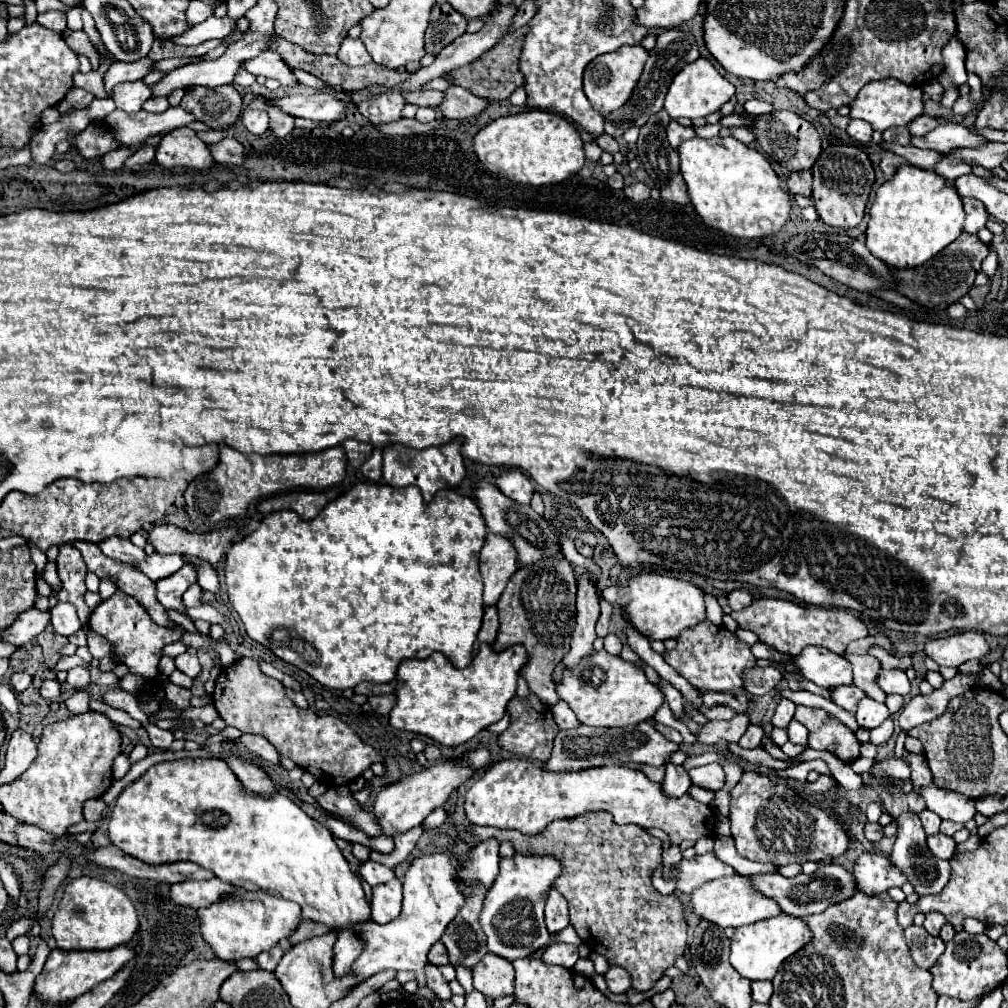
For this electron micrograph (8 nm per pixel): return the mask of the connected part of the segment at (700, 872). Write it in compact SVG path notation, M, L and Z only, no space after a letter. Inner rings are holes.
M710 851L706 855L696 855L690 861L682 859L678 863L678 869L680 869L680 875L672 873L672 879L676 881L676 887L682 893L692 893L694 889L698 889L700 885L704 885L712 879L736 873L734 867L722 863L714 851Z

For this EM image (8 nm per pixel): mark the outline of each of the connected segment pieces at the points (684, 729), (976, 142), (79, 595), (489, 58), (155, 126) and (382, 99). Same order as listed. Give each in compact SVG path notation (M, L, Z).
M664 698L664 703L654 715L654 719L667 727L676 729L681 734L684 743L693 744L696 741L696 737L691 734L686 724L674 718L666 698Z
M958 121L940 123L934 131L924 137L912 137L912 145L920 149L934 149L942 153L950 153L962 147L980 147L986 145L986 137L974 133L972 129L964 127Z
M62 545L56 565L58 565L58 575L62 579L62 591L58 593L58 601L70 601L78 609L80 621L86 625L92 611L84 603L84 593L86 593L84 577L88 569L80 551L74 545Z
M526 27L506 35L498 45L494 45L490 51L486 51L484 55L480 55L474 63L460 67L458 71L452 71L450 79L456 85L462 85L466 89L470 89L474 95L484 97L488 101L500 101L500 99L508 99L518 87L524 87L524 75L518 69L518 55L520 55L520 43L524 39Z
M180 105L168 107L164 113L140 111L138 115L126 115L124 111L114 109L104 119L110 123L110 127L114 127L114 131L118 131L122 145L138 145L148 137L156 137L176 127L196 123L196 117L190 111L184 111Z
M390 93L390 95L380 95L378 99L360 103L358 111L374 125L382 125L382 123L392 123L402 119L404 107L406 107L406 99L402 97L402 93Z

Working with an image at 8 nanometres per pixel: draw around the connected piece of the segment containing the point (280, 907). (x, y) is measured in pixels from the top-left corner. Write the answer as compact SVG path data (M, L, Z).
M270 893L252 895L252 899L240 899L238 895L220 897L210 907L198 909L200 933L206 943L212 947L214 955L224 961L236 961L244 957L256 957L262 951L268 951L276 943L284 941L292 929L300 923L300 907L294 901L274 897Z

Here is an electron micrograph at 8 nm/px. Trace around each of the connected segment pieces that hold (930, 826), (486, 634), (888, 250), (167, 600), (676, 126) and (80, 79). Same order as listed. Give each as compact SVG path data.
M924 809L924 811L920 813L920 819L922 819L922 825L924 825L926 835L934 835L934 833L938 833L938 827L940 827L940 821L942 821L942 819L938 819L938 815L936 815L934 811Z
M486 607L482 629L478 633L478 641L492 645L496 639L496 631L498 631L498 611L496 611L496 607Z
M902 165L896 171L896 175L890 181L886 181L876 193L876 199L870 207L870 221L866 227L866 247L874 257L878 257L894 269L914 269L920 263L930 261L946 245L958 239L964 227L964 219L966 213L962 207L962 199L958 197L952 183L946 183L946 179L942 179L934 171L924 171L914 165Z
M186 563L180 571L176 571L174 575L160 579L156 583L156 591L158 591L158 601L166 607L166 609L176 609L180 613L184 613L184 603L182 603L182 595L184 591L198 581L198 573L196 567Z
M670 121L666 133L668 133L668 141L670 141L670 145L672 145L674 149L676 149L682 141L696 137L694 127L684 127L684 125L680 125L678 121Z
M102 59L102 67L100 67L100 71L90 71L90 73L74 73L74 85L78 85L78 87L82 87L82 89L86 89L86 91L92 91L96 97L106 97L106 93L104 93L104 81L102 81L102 77L104 77L104 73L106 73L106 69L108 69L108 65L110 65L110 61L108 59Z

